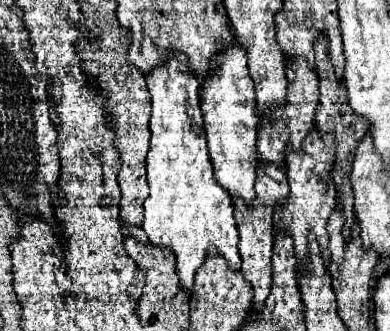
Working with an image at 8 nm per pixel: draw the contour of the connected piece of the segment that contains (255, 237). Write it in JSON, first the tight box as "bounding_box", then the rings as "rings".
{"bounding_box":[234,162,288,312],"rings":[[[258,162],[258,176],[256,176],[256,198],[252,204],[252,210],[246,208],[242,200],[234,200],[234,216],[236,226],[240,234],[238,250],[242,258],[242,276],[254,290],[254,312],[260,312],[264,306],[264,300],[268,298],[268,290],[272,286],[272,270],[270,270],[270,258],[272,258],[272,244],[274,244],[274,212],[280,200],[288,198],[288,182],[286,182],[286,166],[276,164],[264,164]]]}

